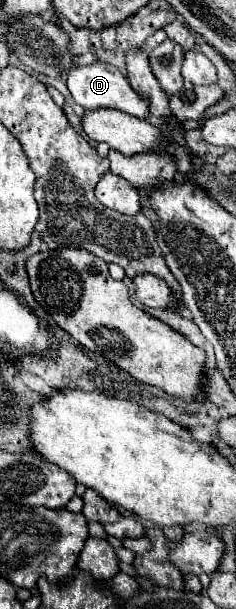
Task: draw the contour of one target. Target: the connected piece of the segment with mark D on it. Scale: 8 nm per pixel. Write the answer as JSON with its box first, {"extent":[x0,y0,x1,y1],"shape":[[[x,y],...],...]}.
{"extent":[67,63,149,119],"shape":[[[109,63],[73,67],[73,71],[69,71],[69,75],[67,75],[67,89],[71,91],[75,103],[79,103],[87,111],[99,109],[99,107],[109,107],[109,109],[119,109],[123,113],[135,115],[139,119],[147,119],[149,117],[149,101],[147,101],[147,97],[143,97],[137,91],[133,91],[133,87],[129,85],[127,77],[123,77],[119,73],[119,69],[109,65]]]}

